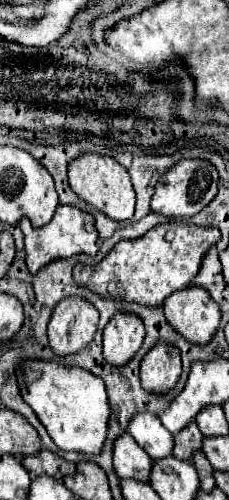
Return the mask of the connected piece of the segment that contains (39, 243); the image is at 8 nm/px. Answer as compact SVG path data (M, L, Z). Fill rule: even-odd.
M58 205L56 215L52 217L52 221L42 227L42 229L34 229L30 225L28 219L20 219L20 229L24 233L24 251L26 251L26 265L30 273L38 273L42 267L58 261L58 259L70 259L76 255L88 255L88 257L96 257L98 255L98 233L94 227L94 219L92 215L74 209L74 207L66 207L66 205Z

